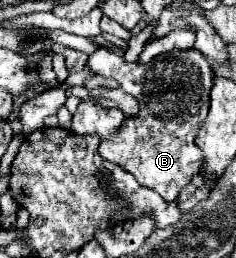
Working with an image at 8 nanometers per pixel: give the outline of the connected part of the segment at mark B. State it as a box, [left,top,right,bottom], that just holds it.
[89,46,215,200]

